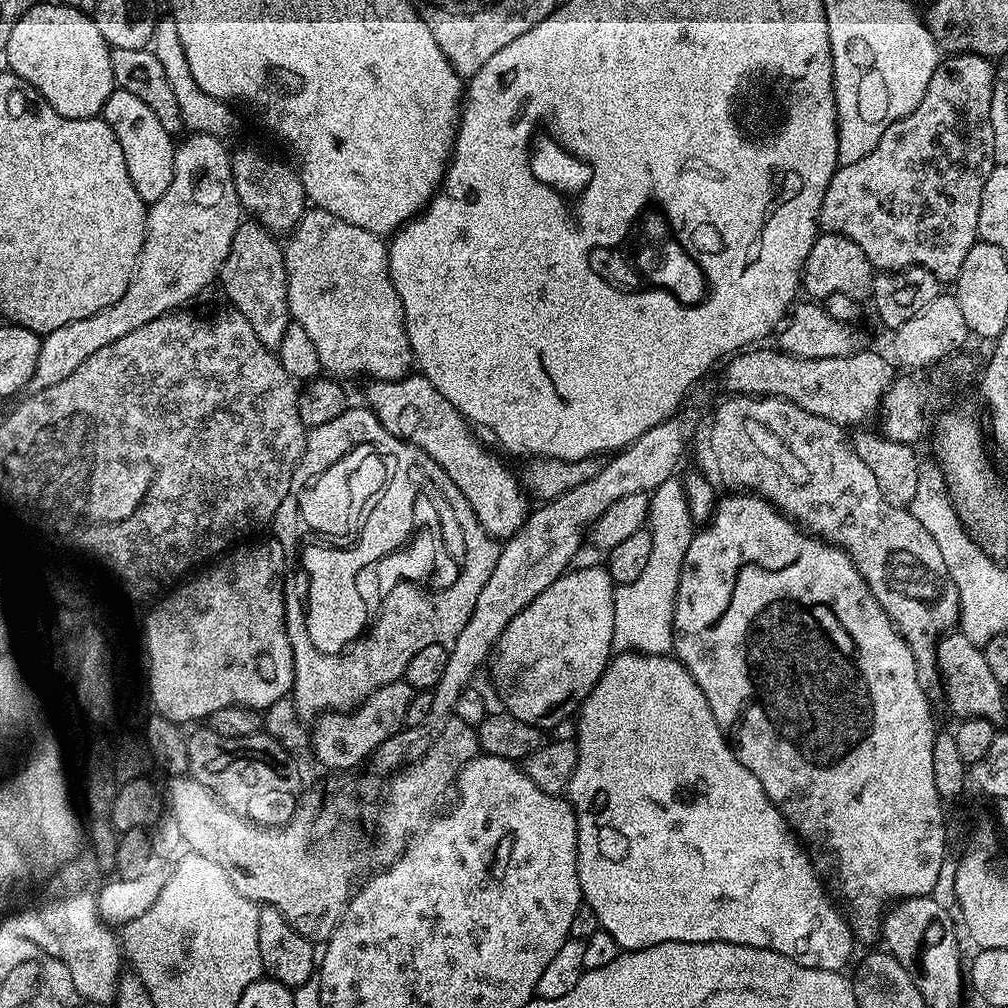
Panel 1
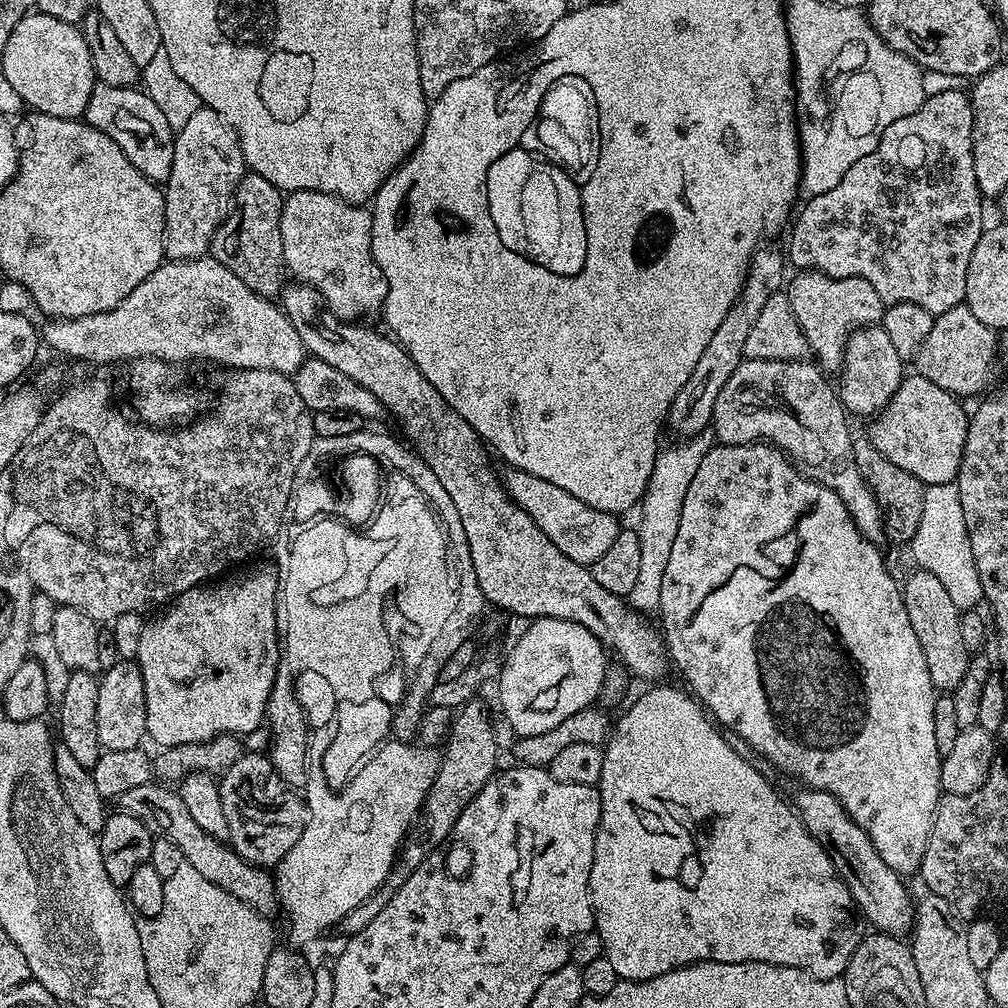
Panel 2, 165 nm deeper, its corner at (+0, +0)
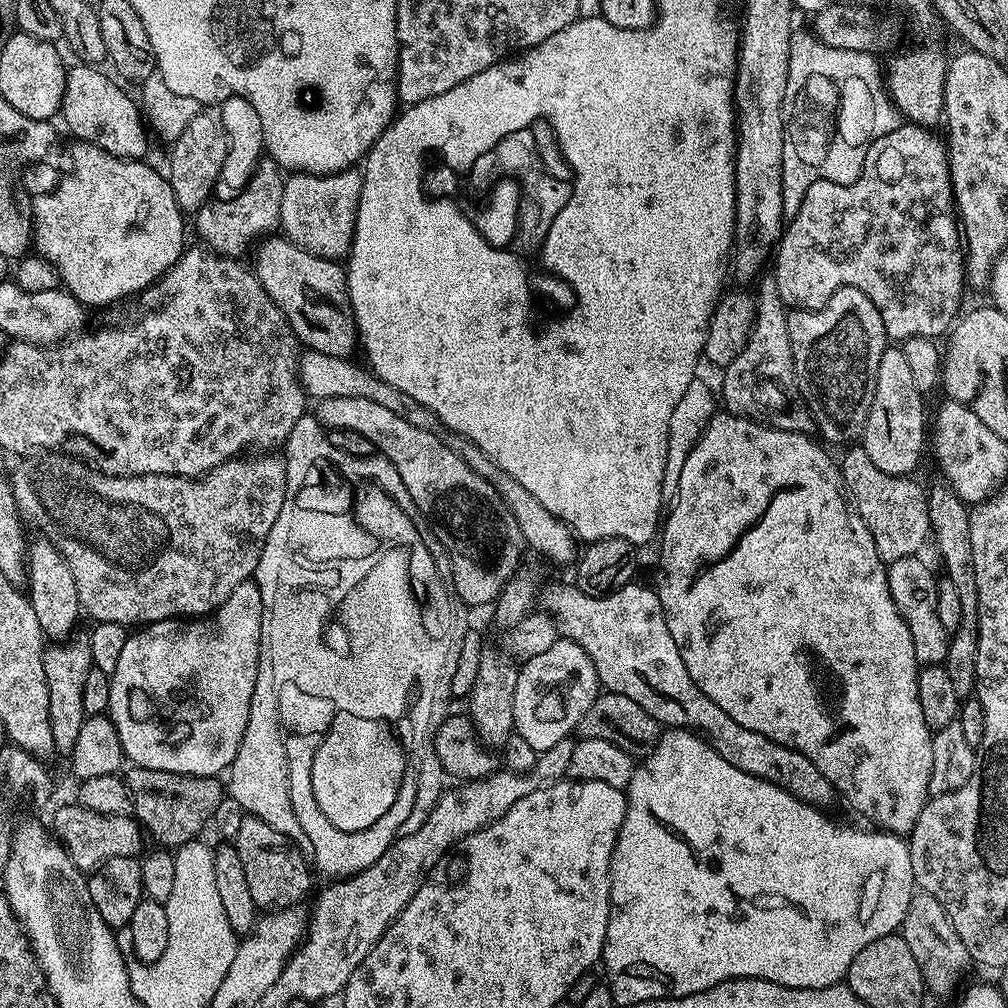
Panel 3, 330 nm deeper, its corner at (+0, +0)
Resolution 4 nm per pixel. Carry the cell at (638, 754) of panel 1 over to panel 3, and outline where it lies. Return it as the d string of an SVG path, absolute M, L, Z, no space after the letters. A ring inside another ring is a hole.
M668 730L668 731L665 731L665 732L664 732L664 733L663 733L663 735L661 735L661 738L660 738L660 740L659 740L659 741L658 741L658 743L657 743L657 745L656 745L656 746L655 746L655 748L653 748L653 749L651 749L651 751L649 751L649 752L648 752L648 753L647 753L647 755L645 755L645 756L644 756L644 757L643 757L643 759L645 759L645 760L644 760L644 765L642 765L642 766L641 766L641 768L640 768L640 765L639 765L639 767L637 767L637 768L636 768L636 769L635 769L635 771L633 771L633 774L632 774L632 778L631 778L631 780L630 780L630 782L629 782L629 783L628 783L628 786L627 786L627 789L626 789L626 795L627 795L627 798L628 798L628 805L627 805L627 806L626 806L626 818L625 818L625 819L624 819L624 821L623 821L623 822L622 822L622 830L621 830L621 831L620 831L620 833L619 833L619 834L618 834L618 838L617 838L617 839L616 839L616 845L615 845L615 846L614 846L614 854L613 854L613 855L612 855L612 913L611 913L611 914L610 914L610 918L609 918L609 919L608 919L608 929L607 929L607 930L606 930L606 942L605 942L605 943L604 943L604 955L603 955L603 957L602 957L602 968L603 968L603 971L604 971L604 972L605 972L605 973L606 973L606 980L607 980L607 983L608 983L608 984L609 984L609 985L610 985L610 987L611 987L611 990L612 990L612 998L613 998L613 1001L615 1001L615 1003L616 1003L616 1004L617 1004L617 1005L620 1005L620 1004L636 1004L636 1006L643 1006L643 1005L644 1005L644 1003L645 1003L645 1002L646 1002L646 1001L647 1001L647 1000L671 1000L671 999L673 999L673 1000L681 1000L681 998L682 998L682 997L684 997L684 996L689 996L689 995L690 995L690 994L698 994L698 993L699 993L699 992L701 992L701 991L702 991L702 990L710 990L710 989L711 989L711 988L713 988L713 987L714 987L714 986L718 986L718 985L719 985L719 984L721 984L721 983L722 983L722 982L726 982L726 981L727 981L727 980L745 980L745 979L746 979L746 978L754 978L754 979L755 979L755 980L765 980L765 981L766 981L766 982L778 982L778 986L790 986L790 987L791 987L791 988L829 988L829 987L830 987L830 986L834 986L834 985L835 985L835 984L838 984L838 983L841 983L841 981L843 981L843 980L844 980L844 979L845 979L845 977L847 977L847 974L848 974L848 971L849 971L849 970L850 970L850 962L854 962L854 958L858 958L858 954L862 954L862 950L866 950L866 946L870 946L870 942L878 942L878 938L886 938L886 937L887 937L887 936L891 936L891 935L893 935L893 933L895 933L895 932L896 932L896 931L897 931L897 929L899 929L899 928L900 928L900 927L901 927L901 925L903 925L903 922L904 922L904 919L905 919L905 918L906 918L906 910L910 910L910 902L911 902L911 901L912 901L912 897L913 897L913 895L914 895L914 885L915 885L915 883L916 883L916 879L915 879L915 878L914 878L914 874L913 874L913 873L912 873L912 867L911 867L911 866L910 866L910 850L909 850L909 849L908 849L908 842L907 842L907 839L904 839L904 838L901 838L901 837L900 837L900 836L899 836L899 835L897 835L897 833L895 833L895 832L885 832L885 831L883 831L883 830L872 830L872 831L876 831L876 832L867 832L867 830L866 830L866 829L864 829L864 828L855 828L855 826L854 826L854 825L852 825L852 824L835 824L835 822L834 822L834 821L832 821L832 820L831 820L831 818L830 818L830 817L828 817L828 816L827 816L827 814L826 814L826 813L824 813L824 812L827 812L827 811L824 811L824 810L821 810L821 809L820 809L820 808L819 808L819 807L817 807L817 805L815 805L815 804L808 804L808 803L807 803L807 802L805 802L805 801L804 801L804 800L800 800L800 799L799 799L799 797L797 797L797 796L795 796L795 795L794 795L794 794L790 794L790 793L789 793L789 792L788 792L788 791L786 791L786 789L785 789L785 788L779 788L779 787L778 787L778 786L777 786L777 785L776 785L776 784L771 784L771 783L770 783L770 782L766 782L766 781L765 781L765 780L763 780L763 779L762 779L762 778L758 778L758 777L757 777L757 776L751 776L751 775L750 775L750 774L746 774L746 773L745 773L745 772L743 772L743 771L742 771L742 770L738 770L738 766L730 766L730 762L726 762L726 758L722 758L722 754L718 754L718 753L717 753L717 752L716 752L716 751L715 751L715 750L714 750L714 749L712 749L712 748L711 748L711 747L710 747L710 746L709 746L709 744L708 744L708 742L707 742L707 740L705 740L705 739L703 739L703 738L701 738L701 737L699 737L699 736L697 736L697 735L696 735L696 733L694 733L694 732L689 732L689 731L687 731L687 730Z

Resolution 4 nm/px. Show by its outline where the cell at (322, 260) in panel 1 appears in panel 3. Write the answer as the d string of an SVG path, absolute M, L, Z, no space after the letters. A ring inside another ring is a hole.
M353 166L341 172L319 176L309 172L291 173L282 190L282 214L280 228L283 235L298 246L310 250L327 260L339 261L347 257L352 248L352 235L362 194L363 171Z

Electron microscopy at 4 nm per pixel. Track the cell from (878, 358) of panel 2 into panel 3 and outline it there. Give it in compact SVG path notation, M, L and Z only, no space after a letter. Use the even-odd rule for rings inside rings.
M888 346L885 347L882 358L878 362L878 370L876 371L876 389L872 395L872 405L868 411L866 418L866 426L862 437L862 446L866 450L866 454L870 454L870 462L874 462L874 466L878 466L878 470L882 470L885 474L894 476L911 477L912 472L920 464L924 452L926 456L926 424L924 428L924 400L925 393L918 390L918 386L914 386L914 377L910 371L906 354L903 347Z

